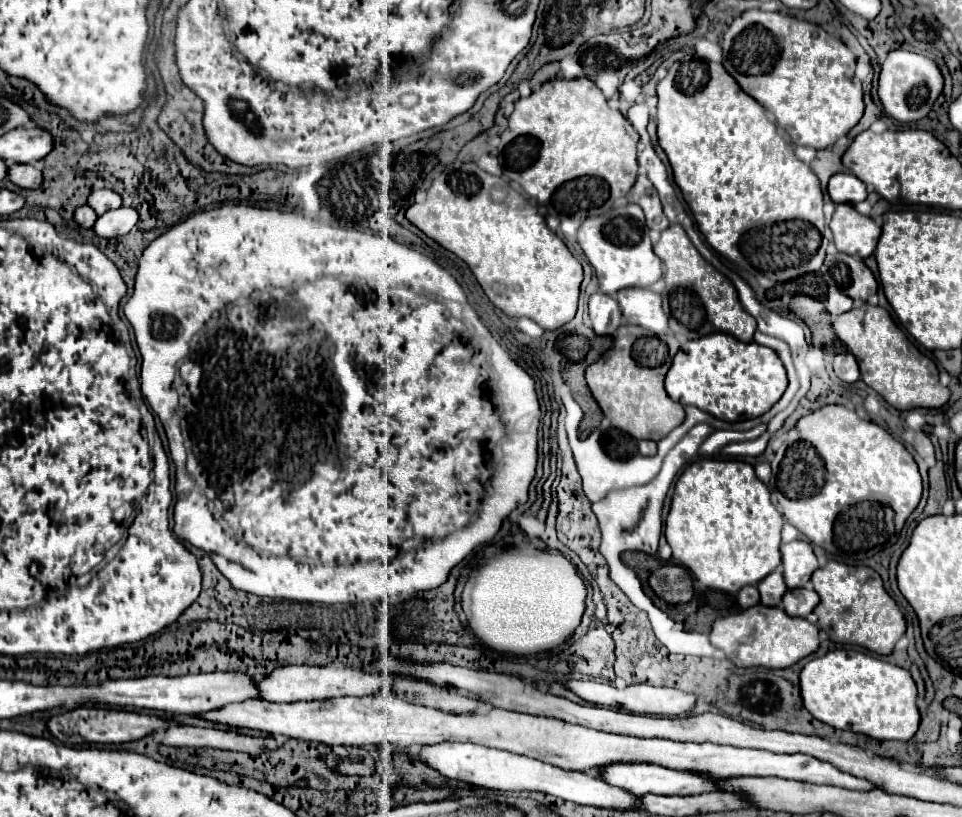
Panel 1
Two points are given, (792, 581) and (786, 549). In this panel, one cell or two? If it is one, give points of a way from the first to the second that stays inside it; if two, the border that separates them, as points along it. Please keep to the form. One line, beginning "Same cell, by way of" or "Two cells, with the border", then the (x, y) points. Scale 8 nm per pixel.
Same cell, by way of (789, 565)

